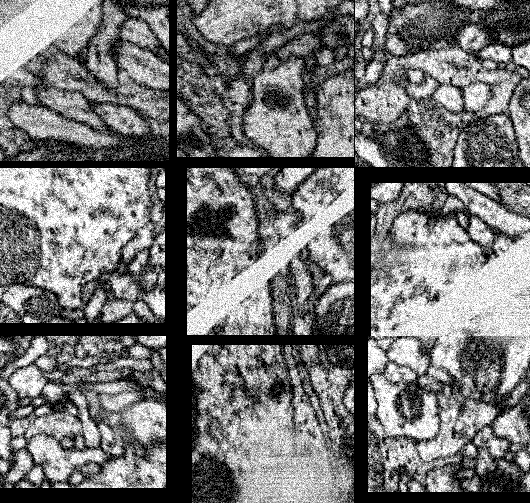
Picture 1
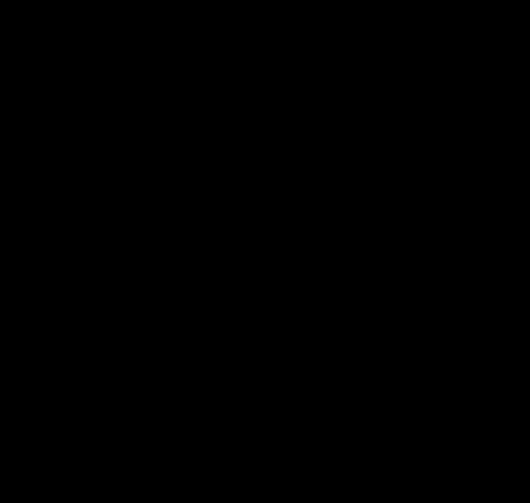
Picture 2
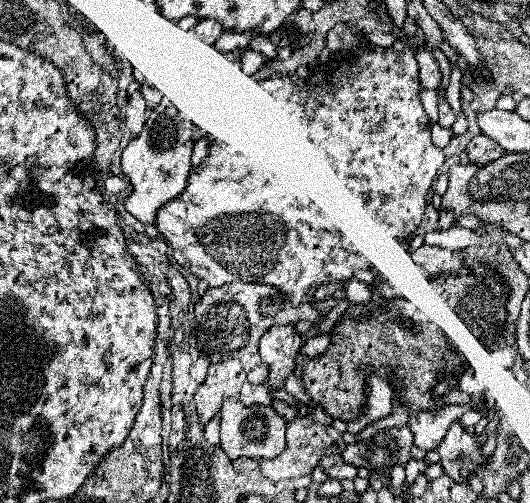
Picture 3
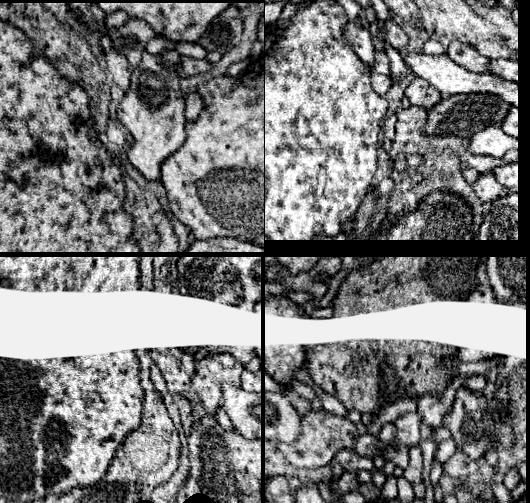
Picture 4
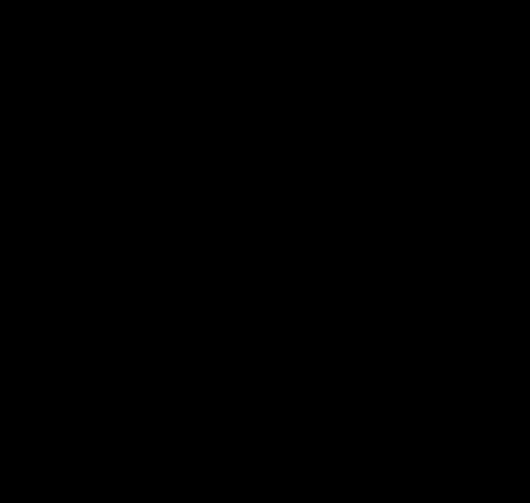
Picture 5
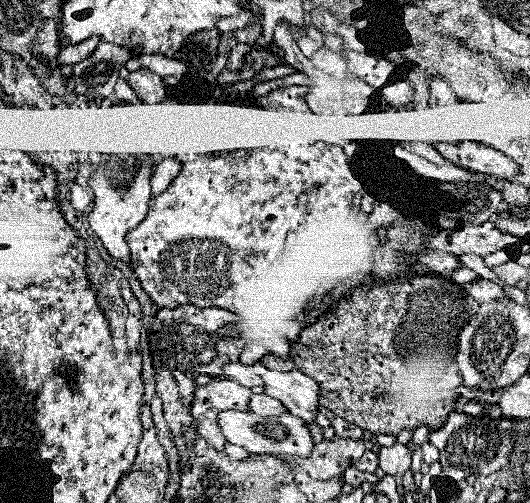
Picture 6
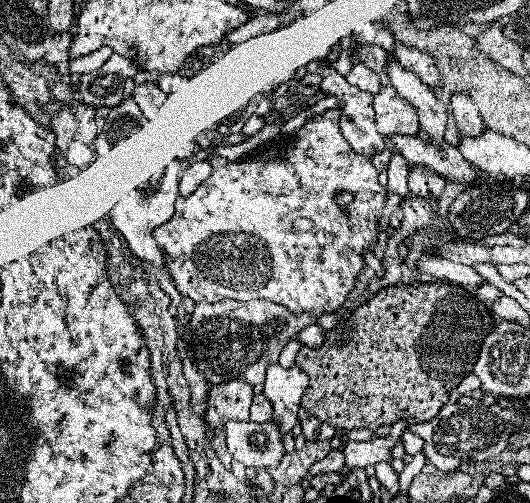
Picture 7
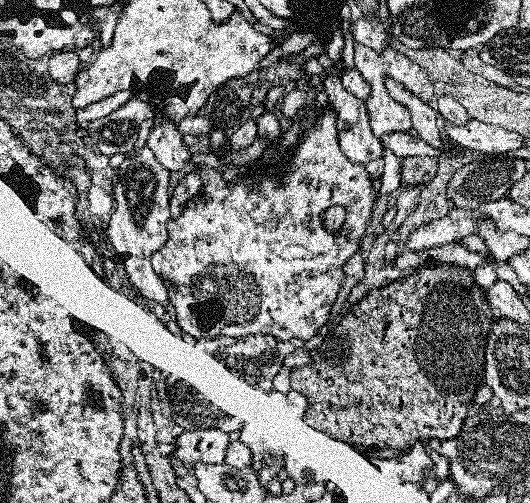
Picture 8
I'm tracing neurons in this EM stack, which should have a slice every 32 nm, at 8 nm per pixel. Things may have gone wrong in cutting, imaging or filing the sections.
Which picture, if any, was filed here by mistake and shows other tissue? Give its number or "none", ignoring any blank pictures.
none

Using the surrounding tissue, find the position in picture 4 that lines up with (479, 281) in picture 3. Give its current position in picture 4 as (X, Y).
(437, 214)

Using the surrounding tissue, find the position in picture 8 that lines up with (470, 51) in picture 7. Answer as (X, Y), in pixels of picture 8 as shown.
(452, 70)

